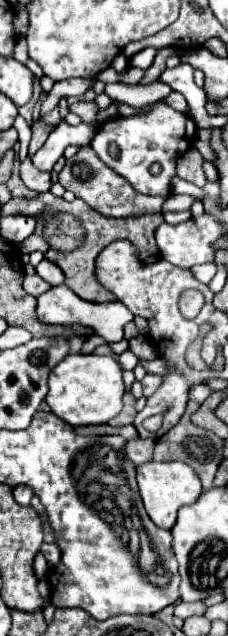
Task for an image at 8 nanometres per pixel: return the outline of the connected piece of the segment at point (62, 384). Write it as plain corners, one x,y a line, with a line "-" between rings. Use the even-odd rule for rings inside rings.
66,355
48,377
48,395
46,403
50,405
52,413
58,415
64,423
78,427
78,425
100,425
108,423
116,417
122,409
122,367
114,357
100,357
100,355

